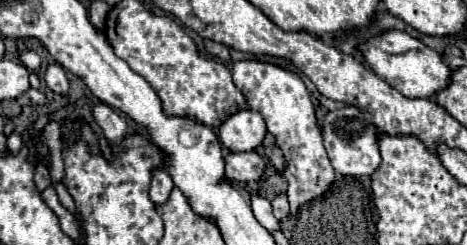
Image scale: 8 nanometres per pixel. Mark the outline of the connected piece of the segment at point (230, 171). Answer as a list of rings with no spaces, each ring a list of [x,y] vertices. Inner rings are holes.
[[[256,152],[228,154],[224,158],[224,178],[226,182],[254,182],[262,176],[266,160]]]

